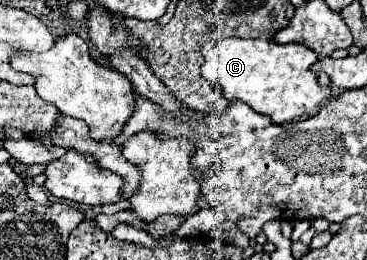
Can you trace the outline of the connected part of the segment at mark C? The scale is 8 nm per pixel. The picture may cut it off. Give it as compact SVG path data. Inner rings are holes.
M223 38L207 42L201 48L201 54L205 58L203 76L211 84L219 82L227 100L245 102L255 112L269 116L273 124L303 120L315 114L321 104L331 98L331 90L319 85L317 74L311 72L311 64L315 64L319 56L303 44Z

